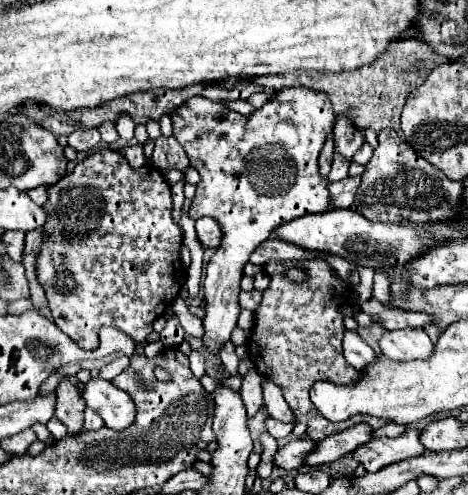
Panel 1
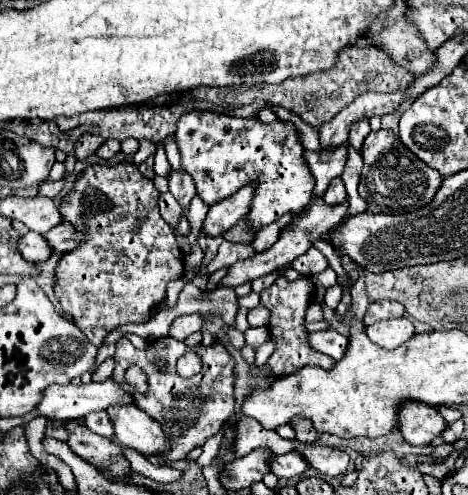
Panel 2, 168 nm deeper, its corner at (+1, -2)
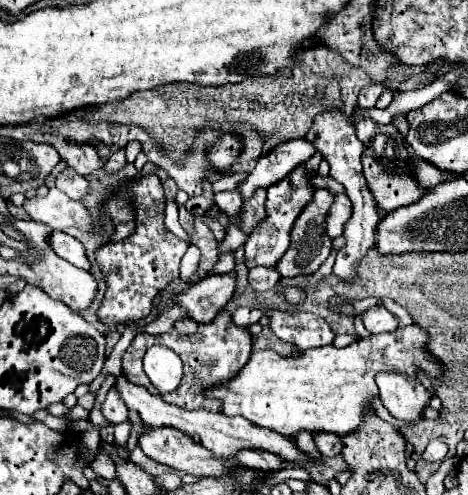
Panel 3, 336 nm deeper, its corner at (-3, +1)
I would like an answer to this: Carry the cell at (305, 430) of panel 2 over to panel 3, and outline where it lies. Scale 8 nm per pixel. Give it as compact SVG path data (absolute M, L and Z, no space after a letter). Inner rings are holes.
M318 431L318 433L312 433L314 437L314 443L318 447L318 451L326 457L332 457L332 455L338 455L342 451L342 441L338 435L332 435L332 433L324 433L324 431Z

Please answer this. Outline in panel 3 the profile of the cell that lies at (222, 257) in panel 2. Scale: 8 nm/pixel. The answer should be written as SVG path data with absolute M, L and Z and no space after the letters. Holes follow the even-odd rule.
M190 245L184 259L182 259L182 269L180 269L182 281L188 281L196 273L198 265L200 265L200 251L196 249L196 245Z

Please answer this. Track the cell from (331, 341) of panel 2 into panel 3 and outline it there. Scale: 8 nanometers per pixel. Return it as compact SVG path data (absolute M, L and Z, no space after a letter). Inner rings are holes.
M266 311L270 315L270 327L276 337L286 343L296 343L302 351L332 345L336 333L328 323L312 313L304 311Z

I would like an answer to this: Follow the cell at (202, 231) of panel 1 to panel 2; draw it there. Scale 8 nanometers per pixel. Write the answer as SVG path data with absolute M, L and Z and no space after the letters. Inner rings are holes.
M246 184L230 198L224 198L210 206L210 212L204 220L204 234L208 236L222 236L226 230L230 230L244 214L250 212L252 196L256 192L256 184Z

